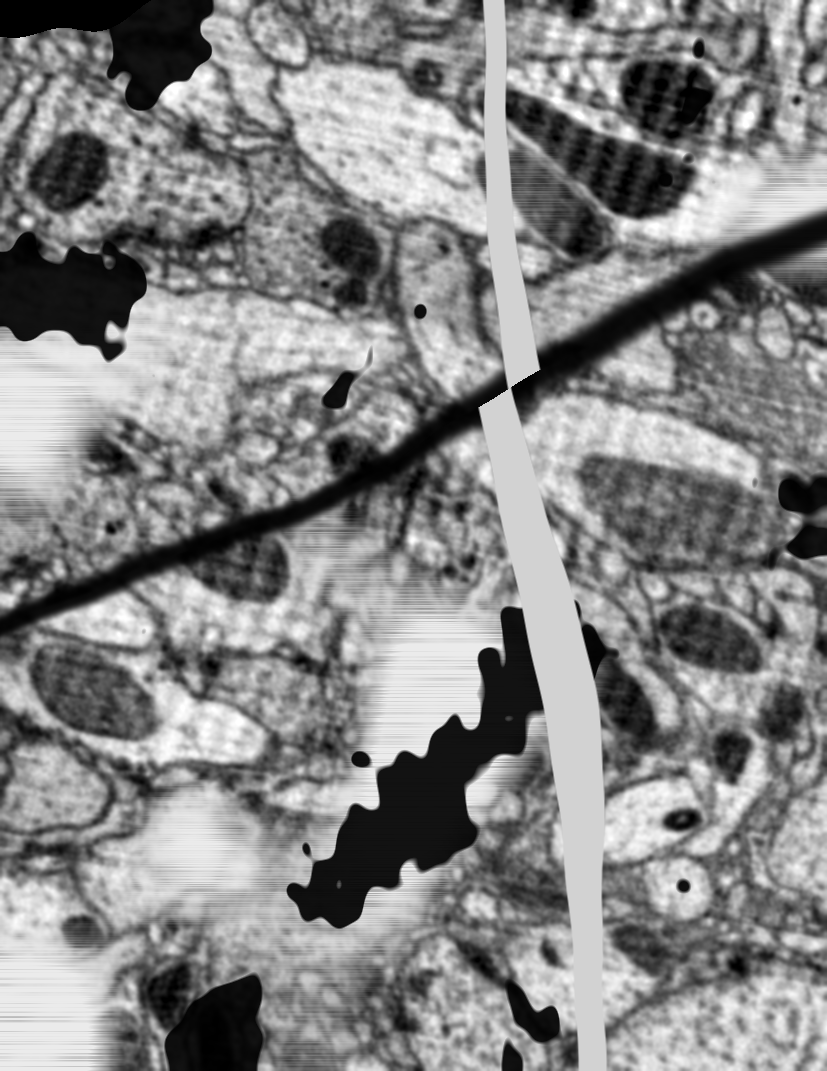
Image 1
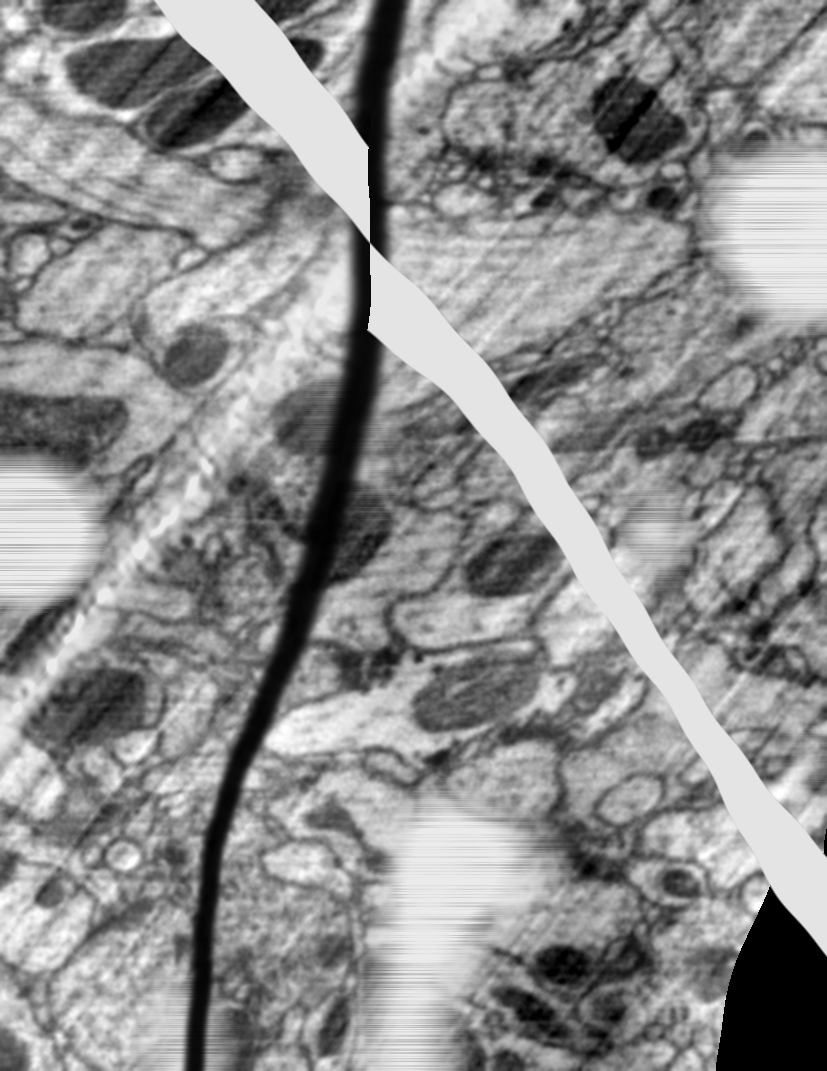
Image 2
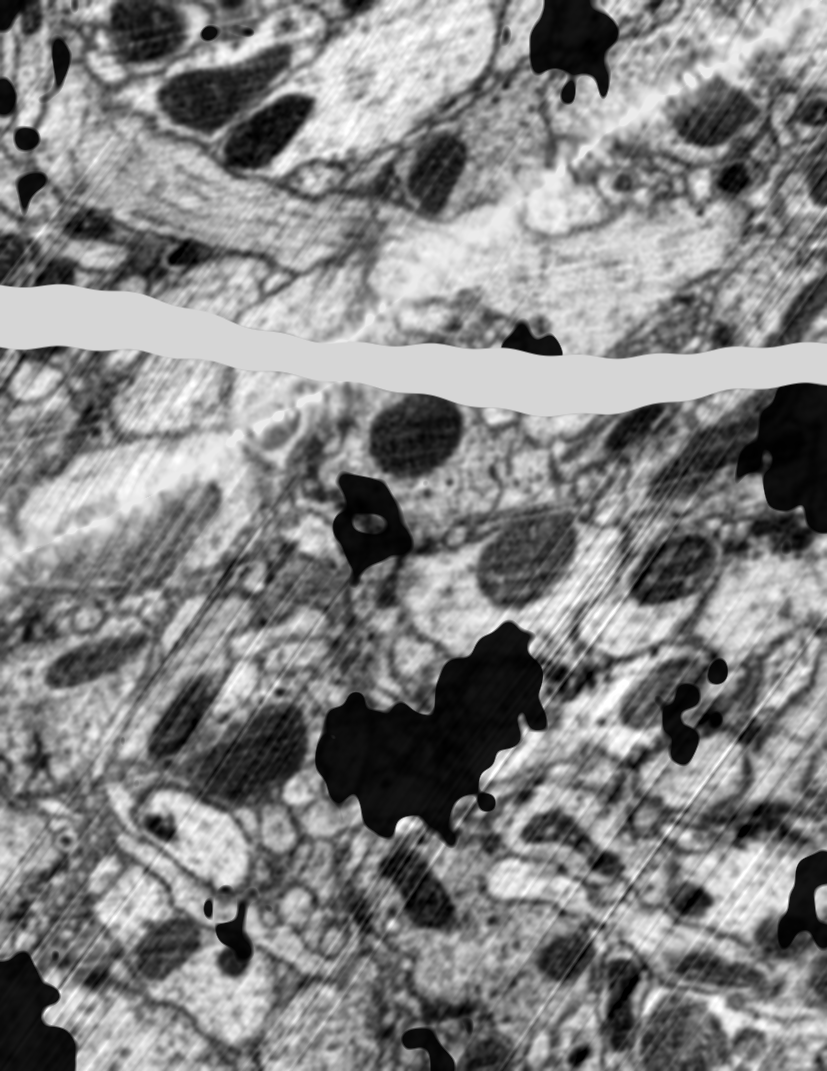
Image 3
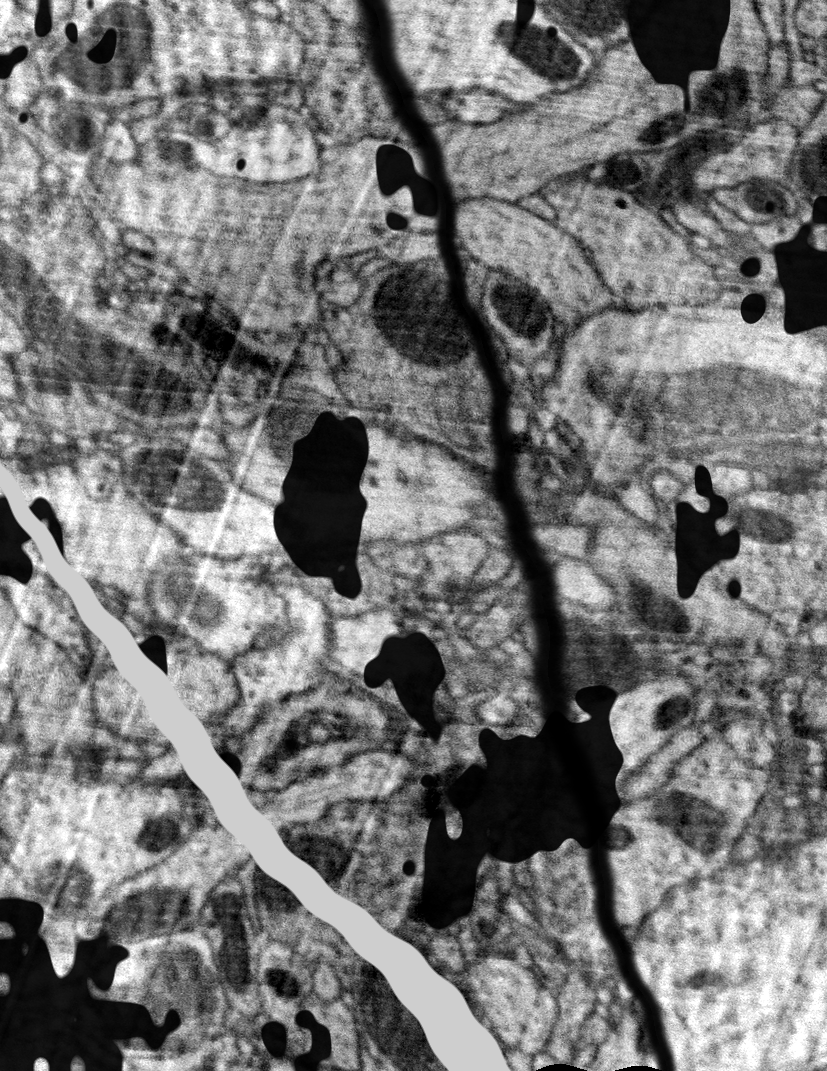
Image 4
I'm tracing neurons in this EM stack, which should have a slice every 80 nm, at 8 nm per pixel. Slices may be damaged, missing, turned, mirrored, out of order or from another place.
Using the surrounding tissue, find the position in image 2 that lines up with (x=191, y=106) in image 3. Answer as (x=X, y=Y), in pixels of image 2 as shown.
(x=112, y=76)

